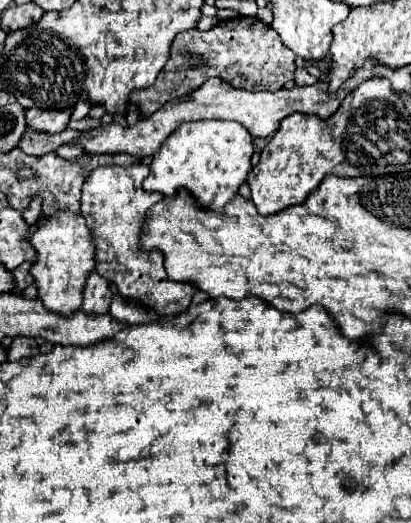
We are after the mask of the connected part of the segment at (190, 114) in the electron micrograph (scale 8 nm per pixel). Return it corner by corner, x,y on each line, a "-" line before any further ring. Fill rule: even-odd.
212,77
194,93
162,105
148,119
142,119
128,129
122,129
118,123
110,123
84,133
78,139
78,147
82,149
82,153
128,153
146,159
152,157
166,141
166,137
186,121
228,119
228,121
242,123
252,137
272,137
278,131
280,121
284,117
300,111
300,113
316,115
320,119
328,119
338,109
338,103
340,103
338,95
328,91
328,81
318,81
312,87
294,87
294,89
280,89
280,91
244,91
244,89
234,89
226,81
220,81
220,77
218,79

